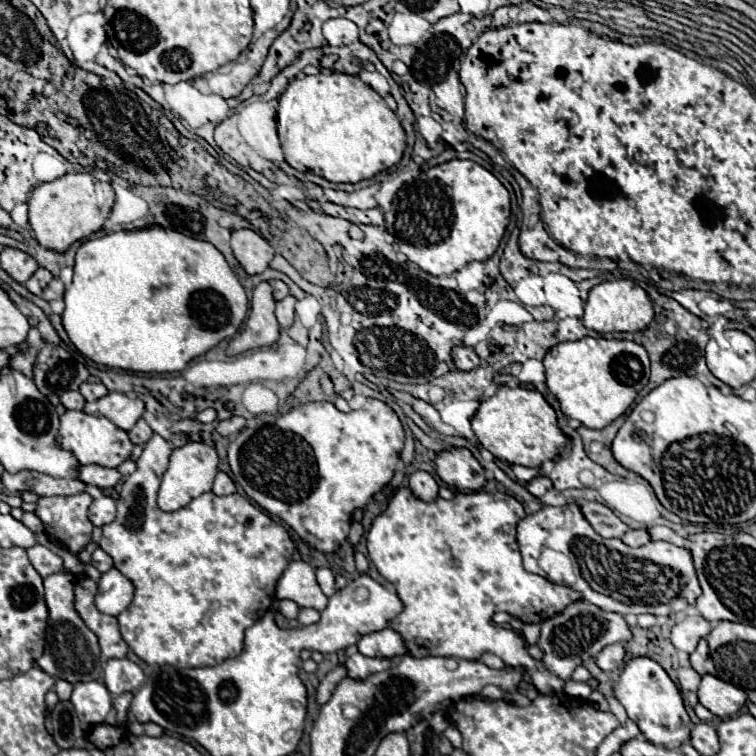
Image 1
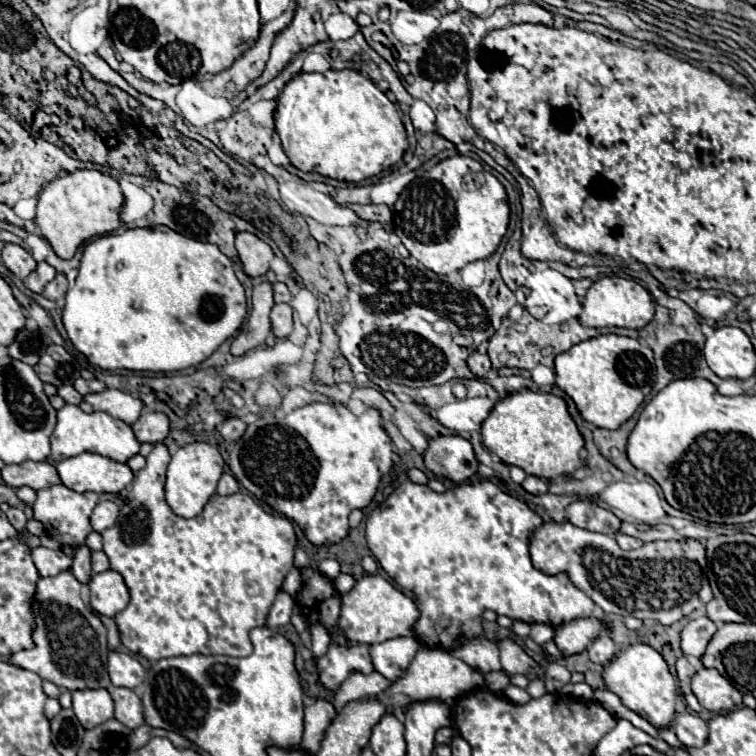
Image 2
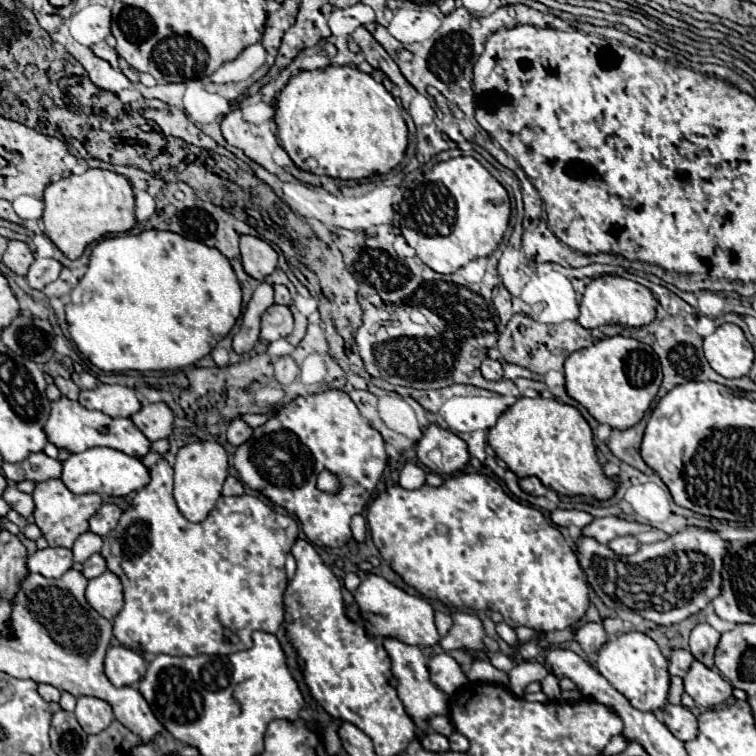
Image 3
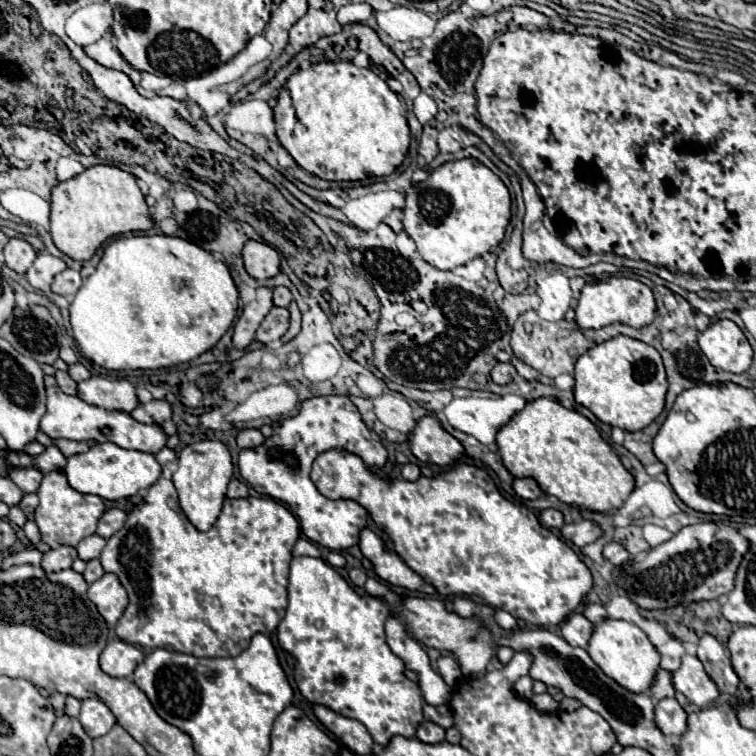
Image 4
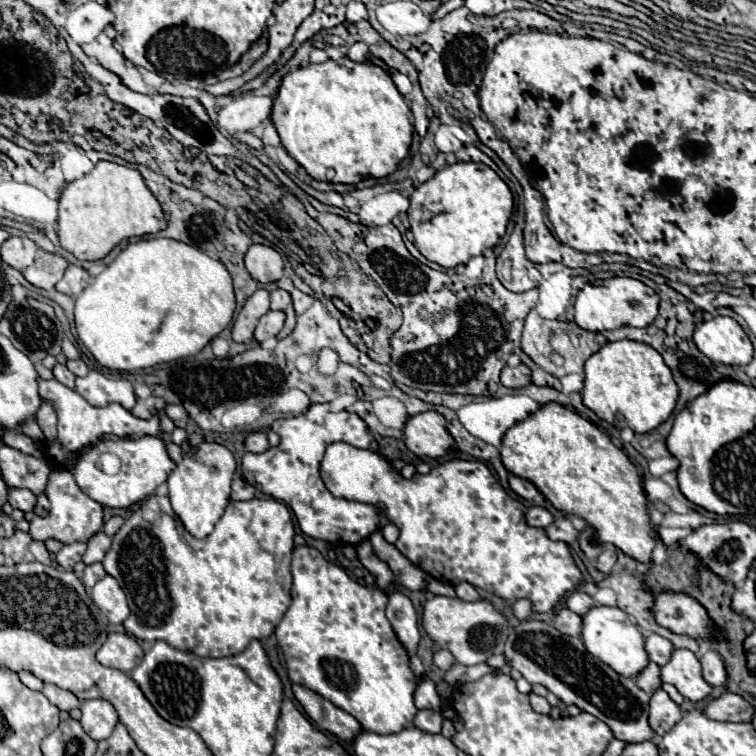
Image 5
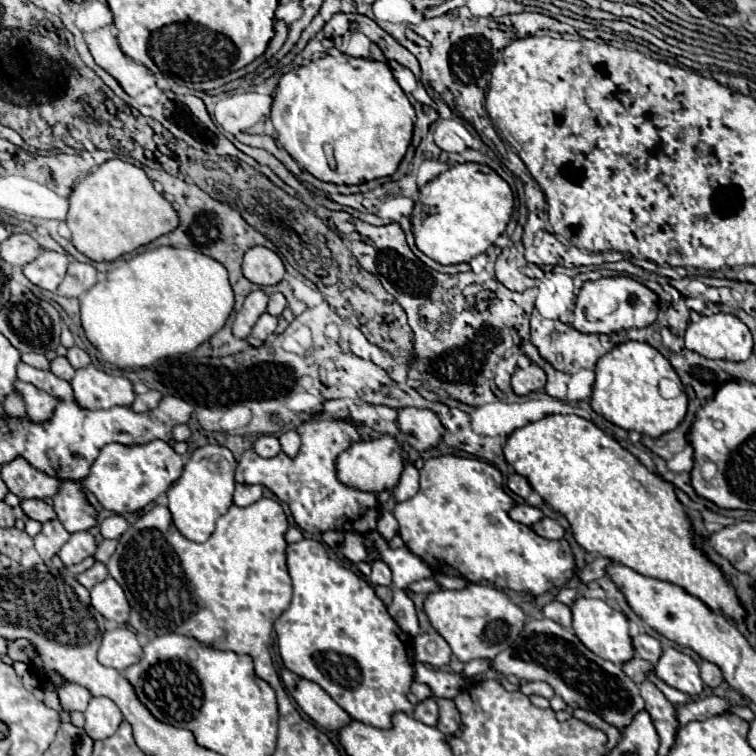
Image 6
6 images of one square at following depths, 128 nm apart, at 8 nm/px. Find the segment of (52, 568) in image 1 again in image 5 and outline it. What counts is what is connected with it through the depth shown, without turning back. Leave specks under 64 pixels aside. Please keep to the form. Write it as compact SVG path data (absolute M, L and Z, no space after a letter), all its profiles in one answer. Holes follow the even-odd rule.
M76 542L76 544L66 544L58 554L56 554L56 562L60 564L60 568L64 570L72 570L72 566L76 562L82 560L86 552L86 542Z

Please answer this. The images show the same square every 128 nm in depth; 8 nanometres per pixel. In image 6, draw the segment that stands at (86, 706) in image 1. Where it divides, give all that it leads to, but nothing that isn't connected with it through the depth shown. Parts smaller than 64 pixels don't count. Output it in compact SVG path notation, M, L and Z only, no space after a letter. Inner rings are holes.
M92 698L84 716L86 716L84 732L92 740L104 740L112 736L120 722L124 720L120 708L116 708L116 704L108 698Z

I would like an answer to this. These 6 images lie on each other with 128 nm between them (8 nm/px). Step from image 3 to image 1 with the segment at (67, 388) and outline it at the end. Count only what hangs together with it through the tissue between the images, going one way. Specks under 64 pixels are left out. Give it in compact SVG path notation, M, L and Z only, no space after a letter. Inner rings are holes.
M66 390L62 396L60 396L60 402L68 408L68 410L82 410L86 400L80 392L72 392L72 390Z

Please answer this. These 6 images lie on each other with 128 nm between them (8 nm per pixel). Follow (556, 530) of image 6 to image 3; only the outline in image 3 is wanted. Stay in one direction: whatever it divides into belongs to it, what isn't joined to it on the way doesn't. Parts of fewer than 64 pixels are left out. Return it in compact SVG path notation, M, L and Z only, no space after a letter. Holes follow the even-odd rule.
M606 516L606 518L594 518L592 524L588 524L588 528L582 528L582 536L590 536L598 540L600 544L608 544L616 536L628 536L628 534L636 534L648 528L650 526L638 524L638 522L626 522L622 518Z

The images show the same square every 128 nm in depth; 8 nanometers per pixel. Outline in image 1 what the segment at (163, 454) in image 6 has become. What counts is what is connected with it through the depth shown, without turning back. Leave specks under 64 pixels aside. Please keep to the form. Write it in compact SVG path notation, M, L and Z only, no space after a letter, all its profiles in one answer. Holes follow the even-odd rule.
M80 464L76 470L76 478L84 484L90 484L90 486L114 488L122 480L122 474L116 468L104 468L98 464L86 464L86 466Z

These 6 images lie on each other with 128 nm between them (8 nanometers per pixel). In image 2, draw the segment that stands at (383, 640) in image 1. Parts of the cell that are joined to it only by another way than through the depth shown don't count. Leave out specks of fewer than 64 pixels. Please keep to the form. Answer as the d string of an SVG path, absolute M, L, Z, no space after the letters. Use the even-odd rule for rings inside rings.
M392 638L370 646L376 672L380 672L390 682L400 680L400 676L404 676L404 668L408 668L416 652L418 642L414 638Z

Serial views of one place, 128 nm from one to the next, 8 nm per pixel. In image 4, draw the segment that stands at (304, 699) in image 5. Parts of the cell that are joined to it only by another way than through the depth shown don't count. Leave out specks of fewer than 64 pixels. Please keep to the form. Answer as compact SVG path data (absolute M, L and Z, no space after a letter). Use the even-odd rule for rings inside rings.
M314 704L314 716L342 742L346 744L346 748L350 748L356 754L370 754L374 740L368 734L366 726L360 724L358 720L340 716L338 712L332 712L326 706Z

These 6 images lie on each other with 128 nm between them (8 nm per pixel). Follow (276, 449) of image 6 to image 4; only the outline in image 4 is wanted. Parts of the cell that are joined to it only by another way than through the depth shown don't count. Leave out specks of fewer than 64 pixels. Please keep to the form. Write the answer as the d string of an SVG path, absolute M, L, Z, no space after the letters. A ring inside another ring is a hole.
M246 428L246 430L240 430L238 436L236 436L236 442L238 442L238 448L244 450L244 448L256 448L264 442L264 436L260 430L254 430L254 428Z

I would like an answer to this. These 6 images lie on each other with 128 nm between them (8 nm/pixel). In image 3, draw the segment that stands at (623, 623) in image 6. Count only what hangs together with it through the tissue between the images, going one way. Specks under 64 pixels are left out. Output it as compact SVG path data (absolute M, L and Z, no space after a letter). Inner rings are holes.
M624 632L618 638L604 642L604 646L598 650L596 670L638 710L658 712L666 704L666 694L670 686L668 662L662 656L660 648L656 648L656 642L642 632Z

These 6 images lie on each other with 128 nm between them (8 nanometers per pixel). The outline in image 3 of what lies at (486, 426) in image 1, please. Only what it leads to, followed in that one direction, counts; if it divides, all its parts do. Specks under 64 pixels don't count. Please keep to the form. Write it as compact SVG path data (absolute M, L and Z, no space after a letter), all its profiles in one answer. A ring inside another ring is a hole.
M518 398L490 428L488 444L518 476L536 476L546 488L562 496L592 496L608 500L616 494L616 480L604 474L586 418L568 404L546 398Z

